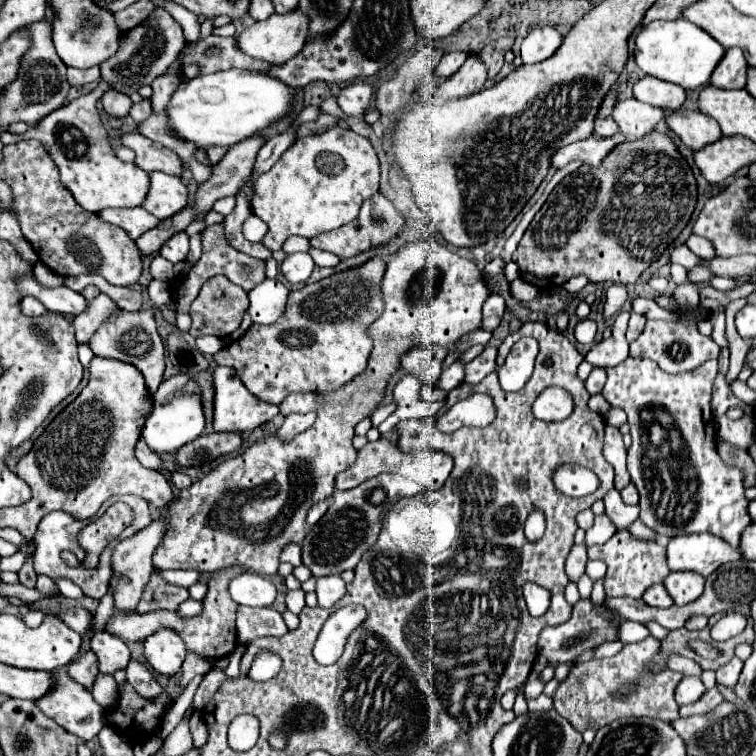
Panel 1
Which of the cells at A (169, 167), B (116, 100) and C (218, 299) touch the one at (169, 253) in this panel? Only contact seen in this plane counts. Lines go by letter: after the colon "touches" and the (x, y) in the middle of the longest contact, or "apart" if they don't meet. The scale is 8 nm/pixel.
A: apart
B: apart
C: apart

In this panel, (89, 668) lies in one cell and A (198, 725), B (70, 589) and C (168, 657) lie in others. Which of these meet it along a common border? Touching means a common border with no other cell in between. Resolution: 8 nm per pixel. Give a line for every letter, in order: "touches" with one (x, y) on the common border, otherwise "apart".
A: apart
B: apart
C: apart

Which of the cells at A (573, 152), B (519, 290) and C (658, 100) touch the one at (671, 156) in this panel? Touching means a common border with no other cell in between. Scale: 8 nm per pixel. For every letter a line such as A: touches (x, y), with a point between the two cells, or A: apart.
A: touches (606, 155)
B: touches (530, 282)
C: apart

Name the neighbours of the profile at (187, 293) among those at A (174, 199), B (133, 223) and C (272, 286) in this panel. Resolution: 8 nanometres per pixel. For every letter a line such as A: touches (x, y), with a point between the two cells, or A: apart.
A: apart
B: apart
C: touches (257, 284)

